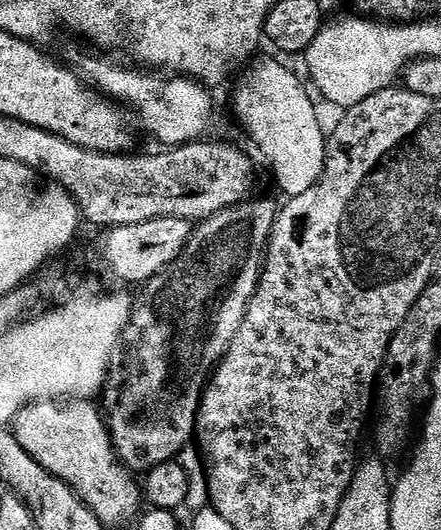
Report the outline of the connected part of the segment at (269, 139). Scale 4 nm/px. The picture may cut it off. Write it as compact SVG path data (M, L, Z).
M257 57L240 75L232 100L239 124L268 162L285 197L304 194L321 177L327 148L326 130L324 132L322 128L309 87L296 73L274 58Z

